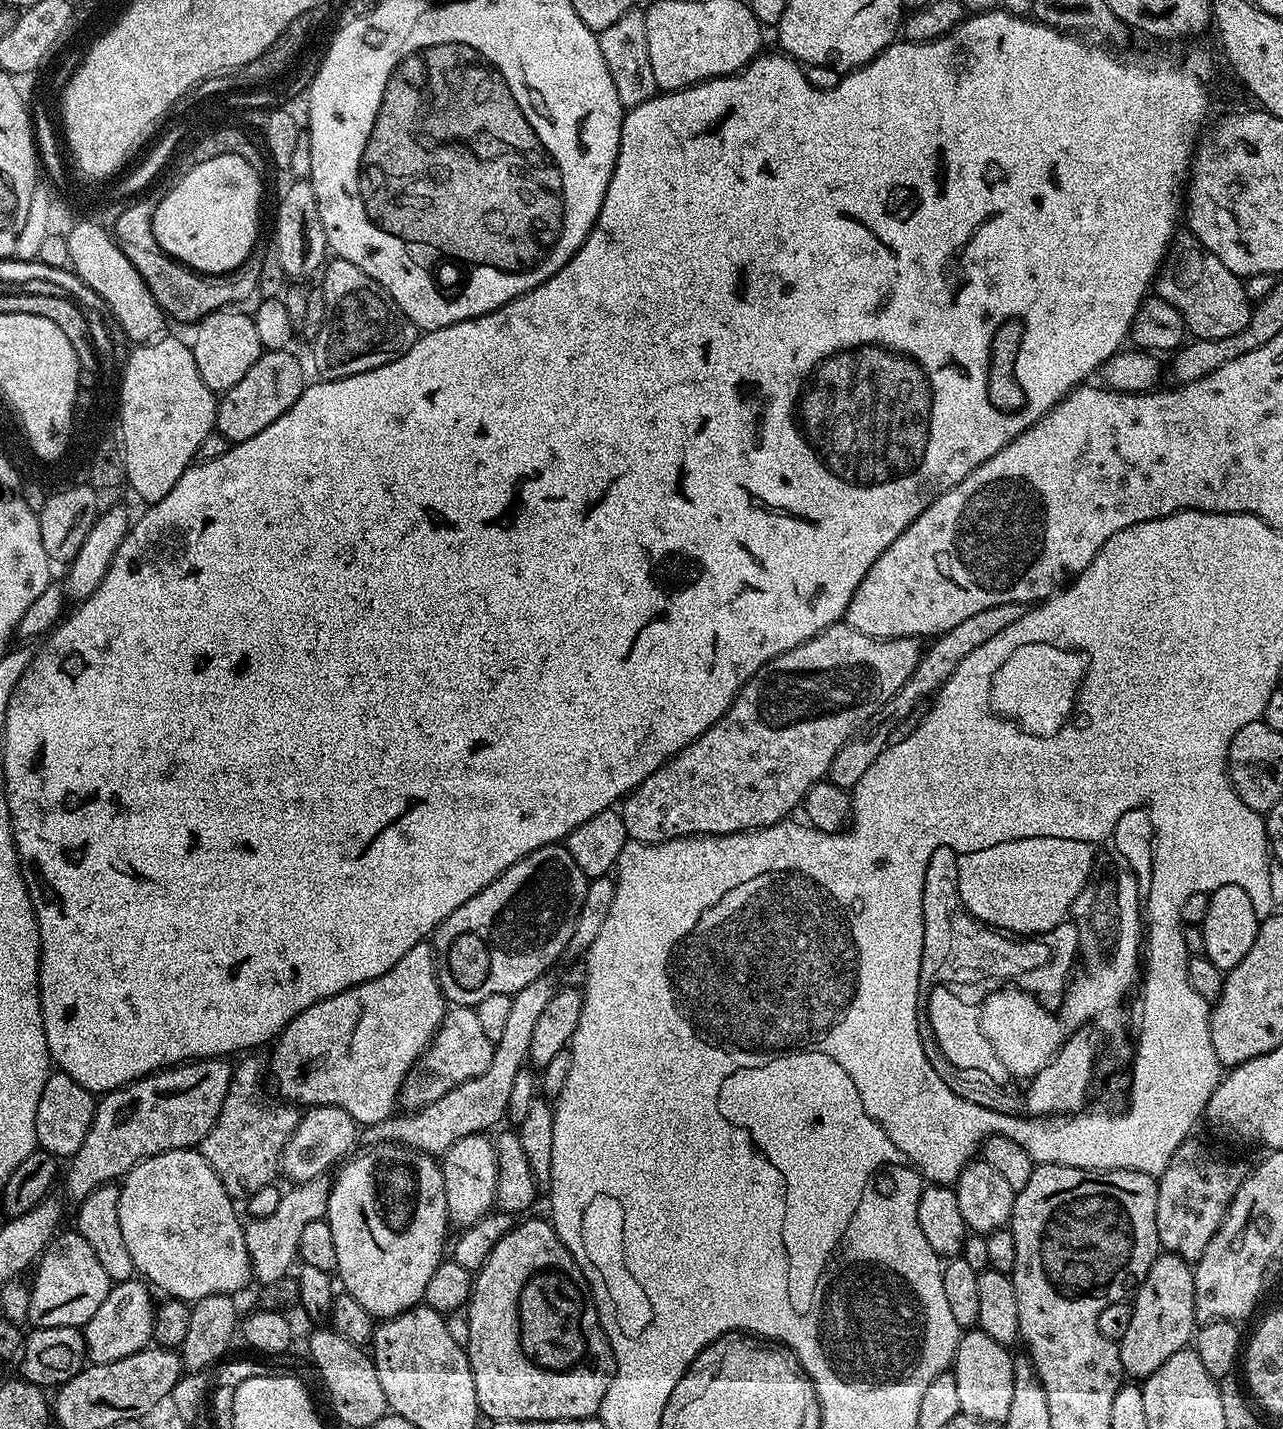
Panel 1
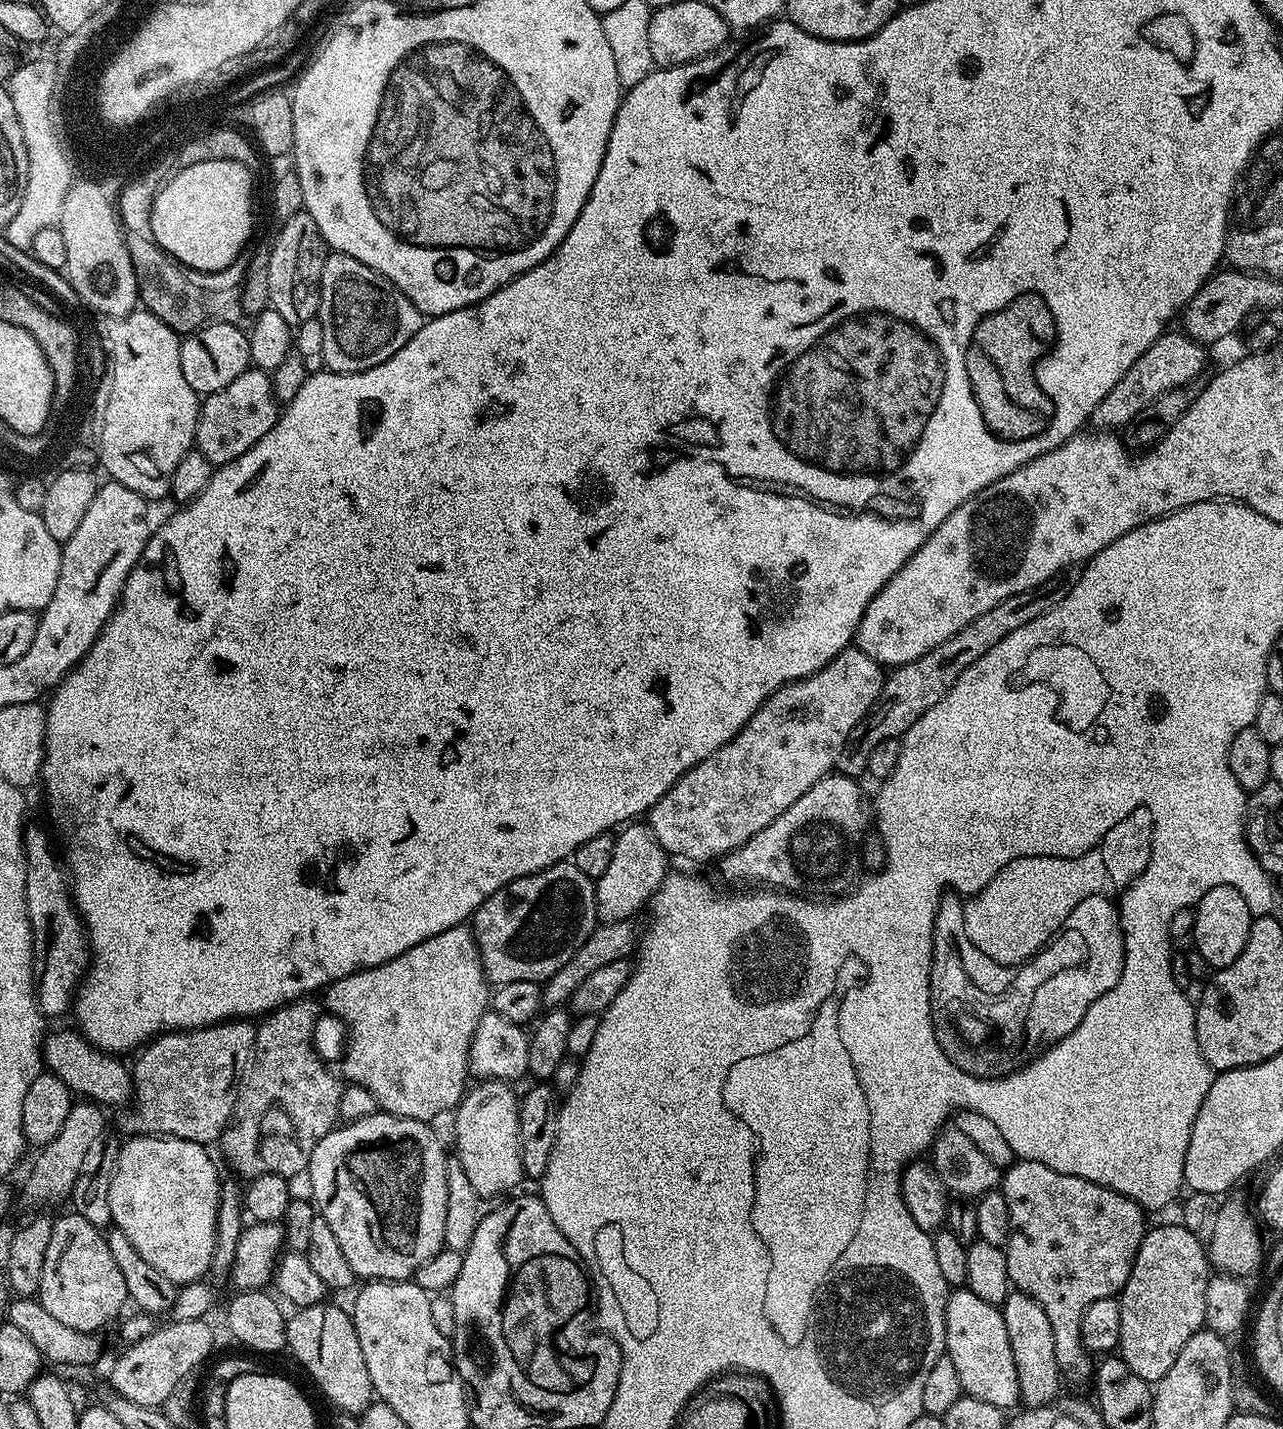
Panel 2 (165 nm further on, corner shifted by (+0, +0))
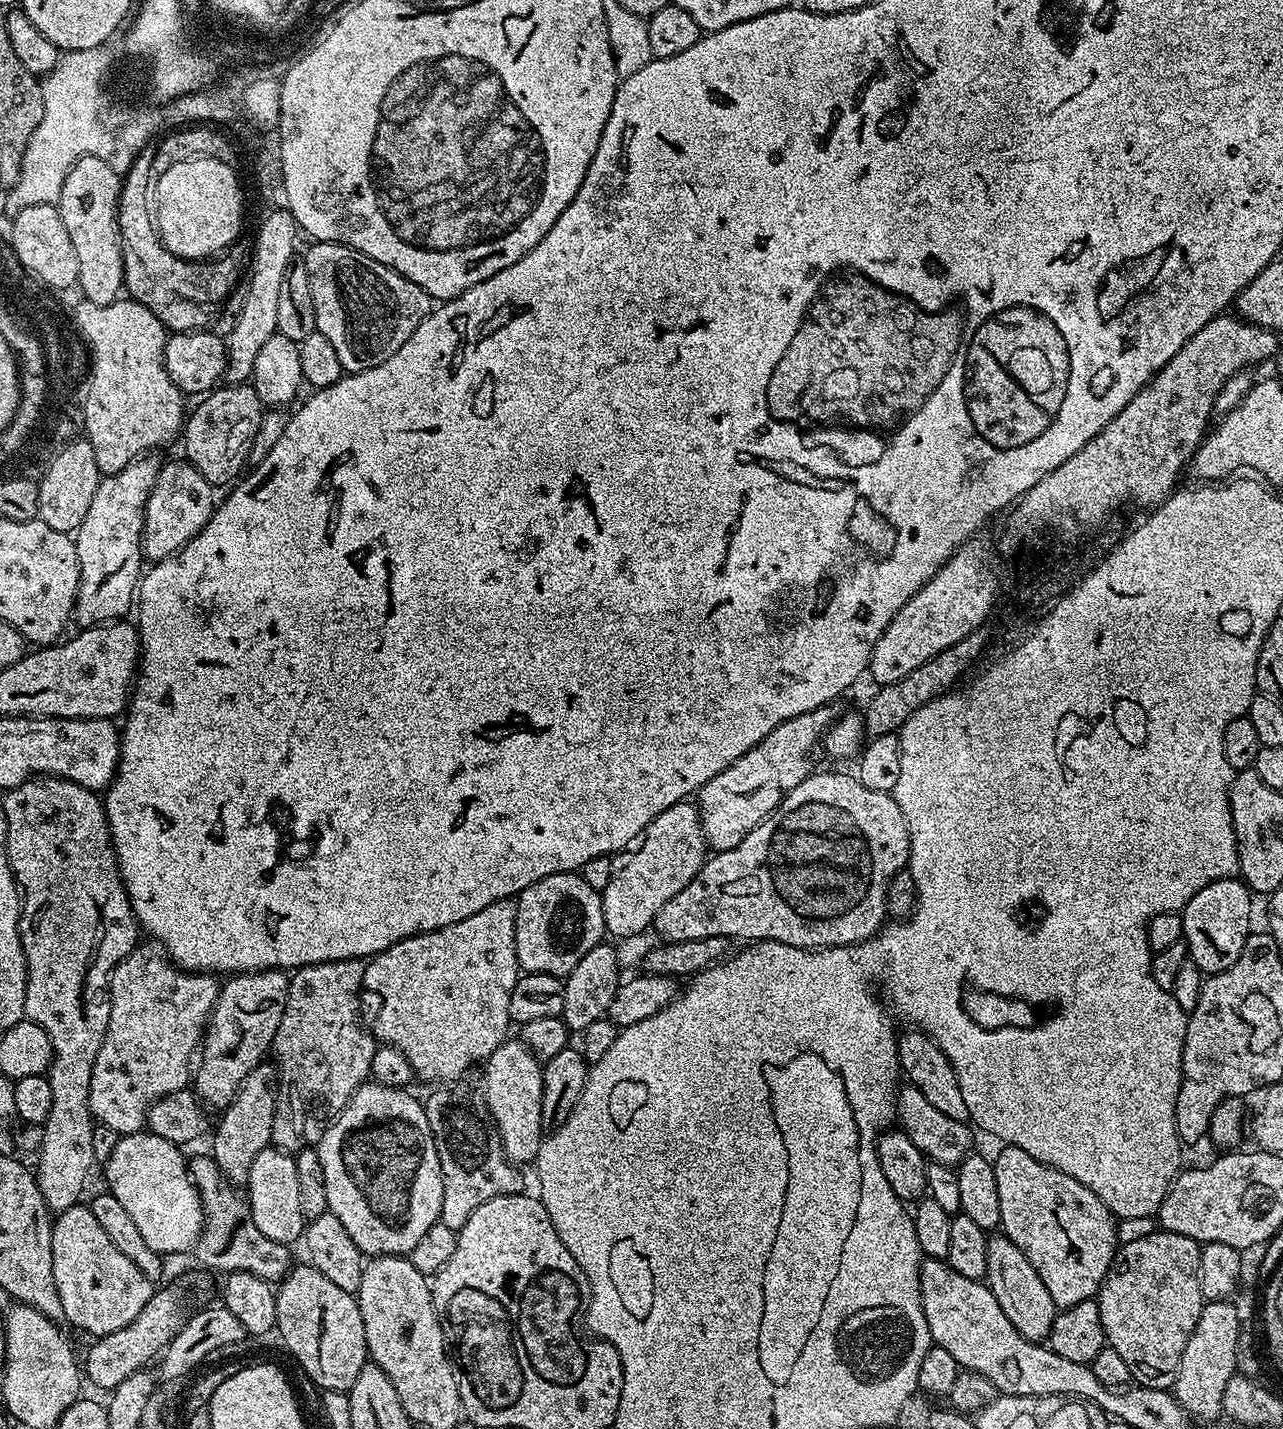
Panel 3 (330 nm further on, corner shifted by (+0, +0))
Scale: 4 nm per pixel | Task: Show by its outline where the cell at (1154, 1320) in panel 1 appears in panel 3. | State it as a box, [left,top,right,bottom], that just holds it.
[1098,1231,1206,1390]

